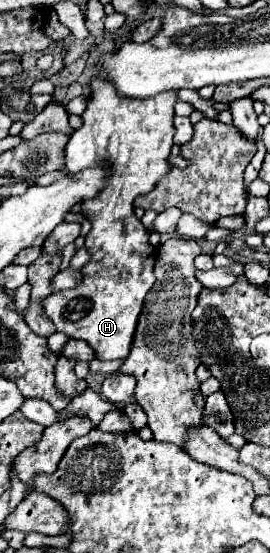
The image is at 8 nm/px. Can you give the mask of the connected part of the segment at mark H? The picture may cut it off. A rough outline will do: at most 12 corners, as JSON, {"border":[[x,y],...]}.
{"border":[[94,77],[64,171],[106,163],[90,261],[42,309],[96,359],[130,353],[156,249],[132,203],[170,173],[176,93]]}

